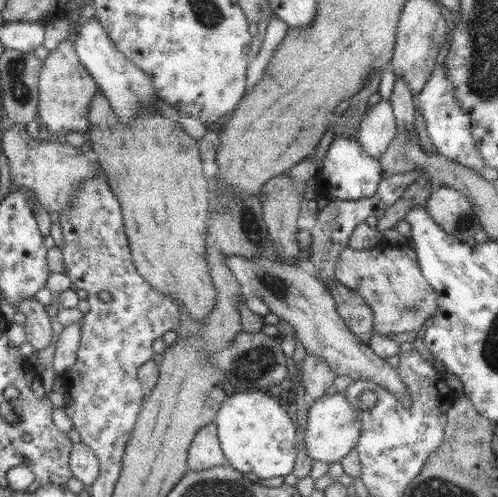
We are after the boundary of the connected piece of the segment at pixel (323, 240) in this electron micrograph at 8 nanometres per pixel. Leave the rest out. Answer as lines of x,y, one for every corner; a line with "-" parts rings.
375,194
369,198
360,198
354,201
333,200
320,210
316,211
315,226
309,230
311,245
309,246
309,257
307,260
315,269
315,276
323,284
335,281
333,269
340,248
347,247
347,240
356,224
377,220
382,217
386,204

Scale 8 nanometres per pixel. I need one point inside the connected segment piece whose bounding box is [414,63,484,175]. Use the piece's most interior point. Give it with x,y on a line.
447,127

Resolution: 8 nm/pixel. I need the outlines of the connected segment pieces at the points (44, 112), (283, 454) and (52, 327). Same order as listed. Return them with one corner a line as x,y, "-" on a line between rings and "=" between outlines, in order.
71,33
49,53
40,74
38,122
45,125
52,137
61,137
65,132
83,136
87,134
89,109
99,89
92,74
80,61
80,55
76,51
75,37
=
266,391
237,393
221,401
216,414
216,434
219,438
220,449
224,450
225,458
229,464
241,473
255,474
258,478
266,480
273,476
285,476
291,472
295,460
298,439
298,428
292,414
283,409
282,403
274,394
=
35,297
25,298
17,310
27,316
27,340
37,350
53,346
53,333
58,331
55,320
49,317
46,307

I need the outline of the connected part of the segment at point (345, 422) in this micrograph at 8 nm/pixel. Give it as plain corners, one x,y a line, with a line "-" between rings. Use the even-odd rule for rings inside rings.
342,392
323,395
315,401
309,402
306,427
301,439
307,454
317,462
339,462
354,446
359,438
360,422
350,409

